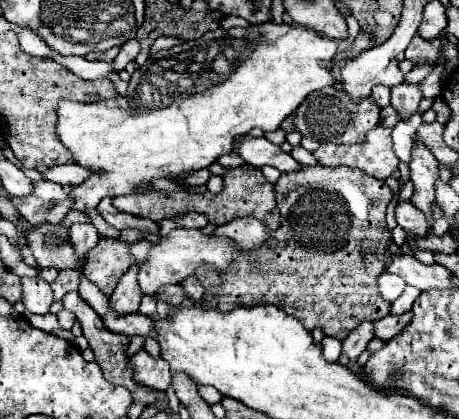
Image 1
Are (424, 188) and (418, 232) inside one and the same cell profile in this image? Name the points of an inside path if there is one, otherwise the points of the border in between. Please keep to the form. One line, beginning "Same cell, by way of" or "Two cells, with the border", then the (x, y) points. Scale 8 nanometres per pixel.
Two cells, with the border (410, 200), (416, 206), (416, 209), (419, 209), (420, 211), (422, 211), (422, 213), (425, 213), (425, 216), (431, 222)

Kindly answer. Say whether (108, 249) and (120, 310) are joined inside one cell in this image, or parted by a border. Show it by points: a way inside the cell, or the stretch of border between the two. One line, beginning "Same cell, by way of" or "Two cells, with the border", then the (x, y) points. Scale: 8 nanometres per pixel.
Two cells, with the border (108, 299), (115, 291), (121, 276), (132, 265), (136, 265)

